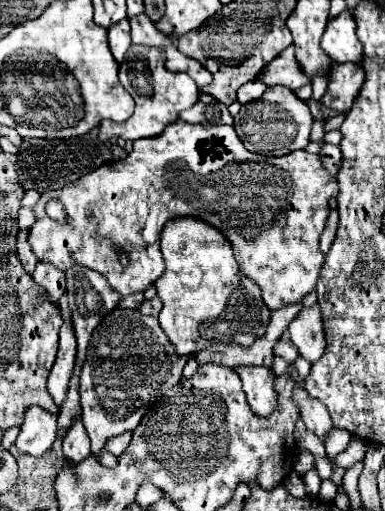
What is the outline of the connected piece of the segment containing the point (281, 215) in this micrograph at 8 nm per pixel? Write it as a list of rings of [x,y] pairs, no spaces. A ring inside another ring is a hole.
[[[177,119],[165,127],[163,135],[135,141],[133,151],[125,159],[105,163],[83,175],[83,179],[69,183],[69,187],[43,193],[33,207],[35,223],[29,227],[29,239],[39,261],[51,263],[61,271],[73,263],[85,265],[99,271],[121,295],[129,295],[153,285],[163,273],[165,263],[159,251],[163,225],[171,217],[197,217],[217,227],[229,239],[241,273],[261,287],[265,305],[275,311],[299,303],[303,295],[315,289],[319,269],[325,261],[325,253],[319,249],[319,237],[329,215],[329,199],[337,191],[337,179],[323,169],[319,155],[307,151],[293,151],[283,157],[255,155],[243,147],[235,129],[229,125],[203,129]],[[49,199],[61,199],[67,211],[67,223],[57,223],[47,217],[45,205]]]

